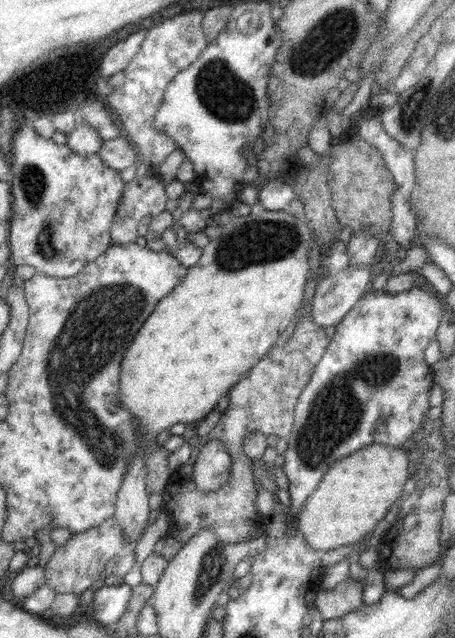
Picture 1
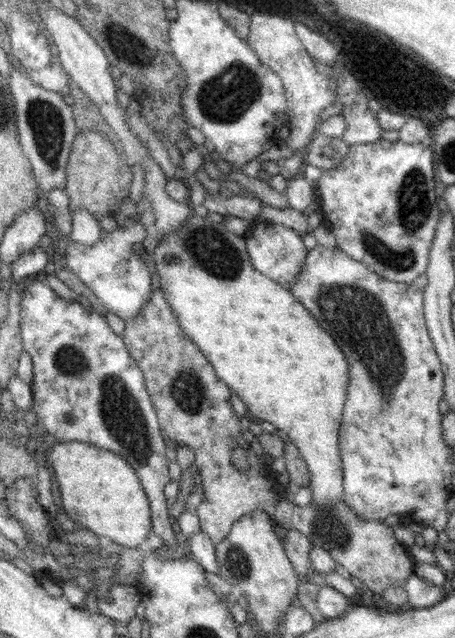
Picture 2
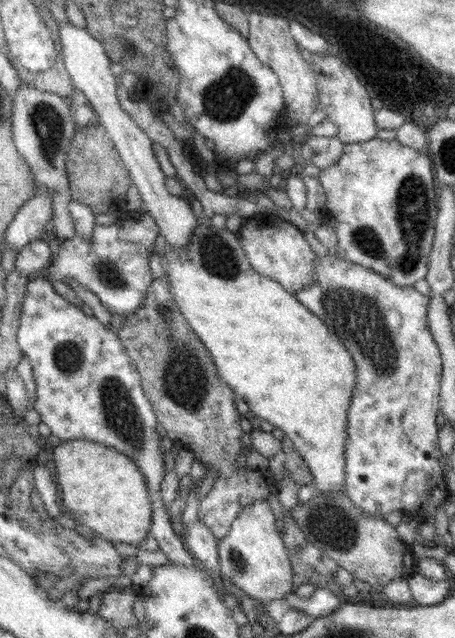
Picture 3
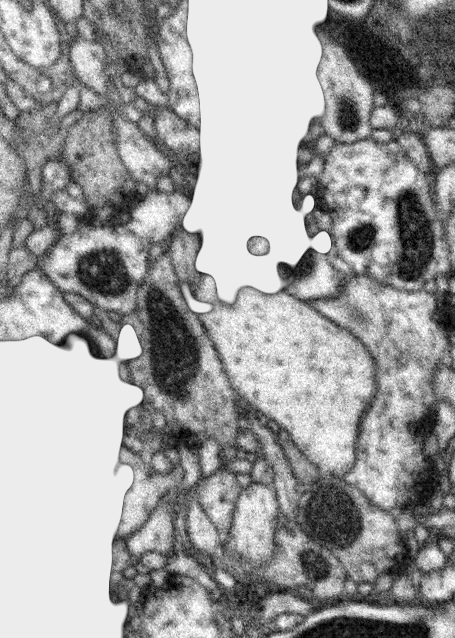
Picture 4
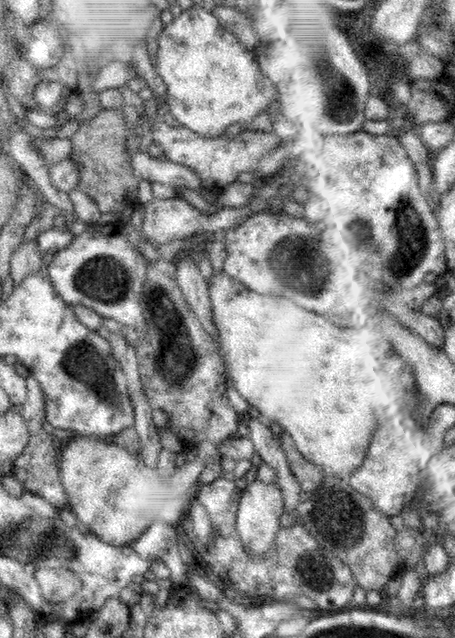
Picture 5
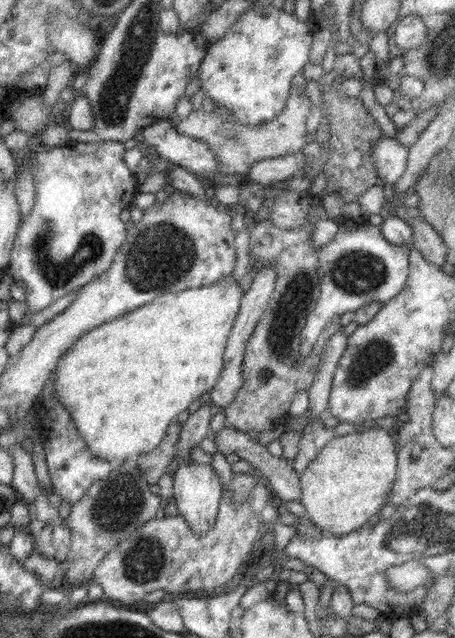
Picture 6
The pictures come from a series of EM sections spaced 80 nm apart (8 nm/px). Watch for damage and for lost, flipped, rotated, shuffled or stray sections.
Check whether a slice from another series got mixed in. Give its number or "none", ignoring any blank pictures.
none

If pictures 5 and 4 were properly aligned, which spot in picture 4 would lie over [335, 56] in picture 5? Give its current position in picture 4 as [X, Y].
[339, 64]

